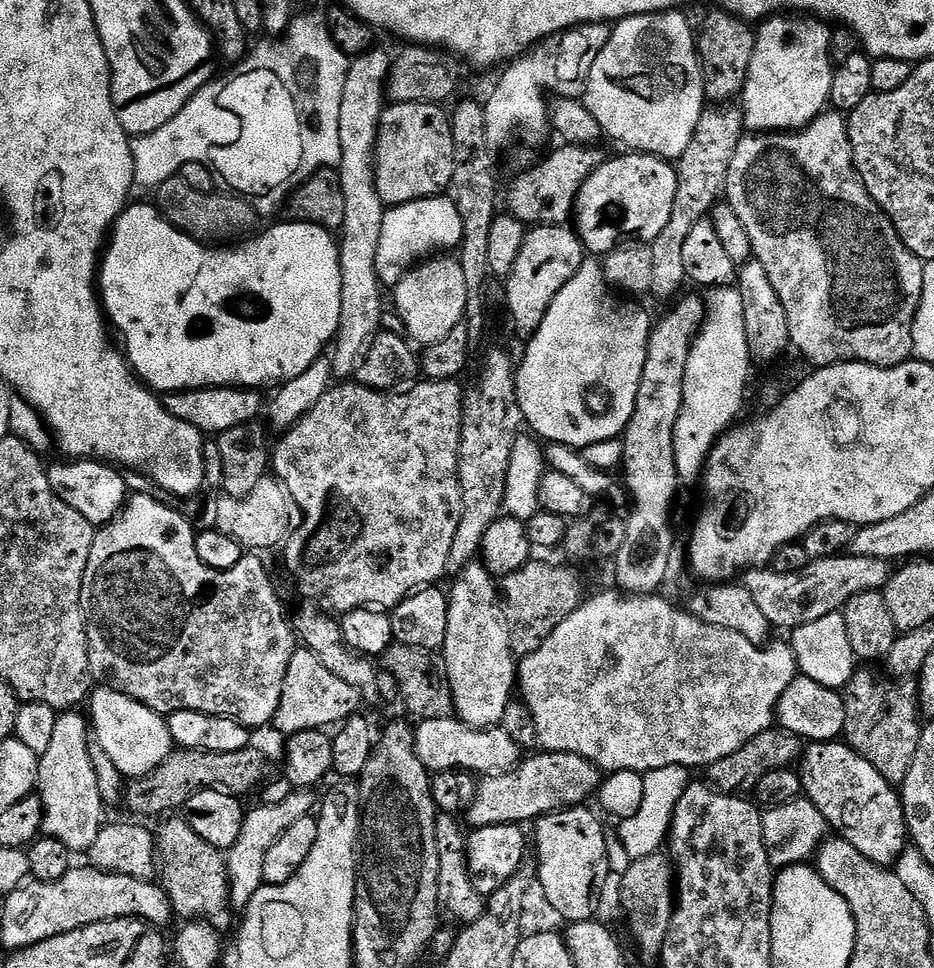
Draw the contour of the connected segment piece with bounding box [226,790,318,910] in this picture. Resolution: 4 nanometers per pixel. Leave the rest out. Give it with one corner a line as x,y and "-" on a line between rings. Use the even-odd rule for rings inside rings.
294,790
290,794
290,798
278,802
275,806
257,803
256,808
249,807
245,811
242,834
238,834
238,842
234,842
234,846
227,849
226,852
228,894
233,909
247,908
250,898
254,898
254,894
258,894
258,890
264,887
262,866
266,863
266,850
270,850
270,846
274,846
274,842
278,842
278,838
282,838
282,834
286,834
286,830
290,830
290,826
294,826
294,822
313,815
318,804
316,794
312,790

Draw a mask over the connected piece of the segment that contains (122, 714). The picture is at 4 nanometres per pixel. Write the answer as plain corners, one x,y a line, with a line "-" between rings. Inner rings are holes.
100,686
91,693
91,704
90,728
94,733
95,743
100,744
106,758
110,758
114,766
118,766
121,777
135,778
150,774
174,751
167,719
142,702
115,692
113,688

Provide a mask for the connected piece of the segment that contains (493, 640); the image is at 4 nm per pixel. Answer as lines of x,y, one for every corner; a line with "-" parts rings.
480,562
468,564
453,580
456,581
452,584
452,592
450,588
447,593
448,621
442,655
448,671
454,712
463,724
468,724
471,728
495,728
499,725
506,706
513,700
514,689
518,684
518,660
510,646
508,625
498,599
498,584

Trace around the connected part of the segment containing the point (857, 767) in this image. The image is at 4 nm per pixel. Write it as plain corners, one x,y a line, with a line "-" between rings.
812,742
798,761
803,795
825,816
829,829
870,862
895,865
910,844
901,793
847,742

